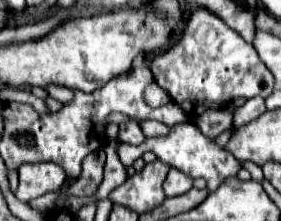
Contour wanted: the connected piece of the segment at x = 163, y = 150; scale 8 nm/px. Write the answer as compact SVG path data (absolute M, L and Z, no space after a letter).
M185 121L185 123L177 123L169 129L169 133L165 137L149 137L143 145L134 146L128 143L118 143L119 159L123 161L125 167L133 165L135 159L139 159L145 151L153 151L157 155L157 159L161 159L163 163L167 163L169 167L177 167L179 171L191 175L191 177L203 177L207 181L207 187L211 191L215 191L227 177L237 175L237 171L241 169L239 161L225 151L223 147L219 147L215 143L215 139L205 137L193 123Z

